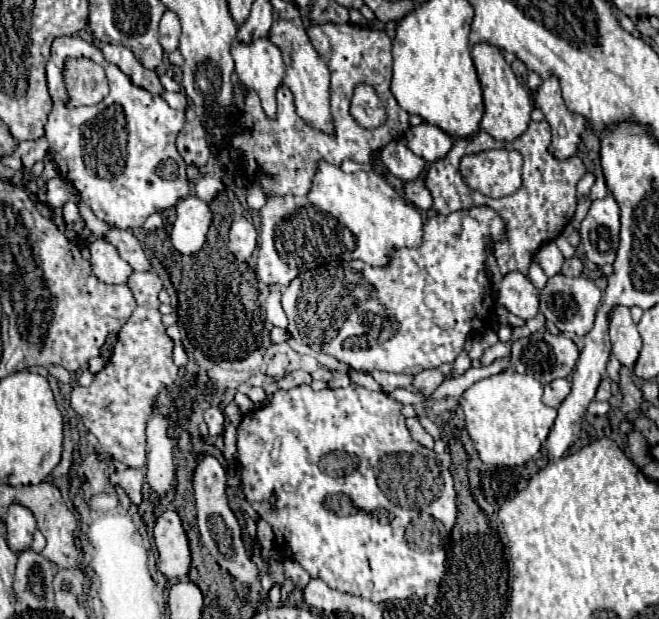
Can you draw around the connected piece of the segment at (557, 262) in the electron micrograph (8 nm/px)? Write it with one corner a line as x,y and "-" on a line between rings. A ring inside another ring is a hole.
547,241
541,245
541,249
535,255
535,261
541,265
541,269
545,271
547,277
553,277
561,271
563,265
563,253
559,251
555,241

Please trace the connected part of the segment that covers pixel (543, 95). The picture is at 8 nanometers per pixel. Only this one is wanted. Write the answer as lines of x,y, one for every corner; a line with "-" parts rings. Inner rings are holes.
555,75
545,77
543,83
539,85
539,89
535,91
535,105
543,111
547,123
551,125
551,133
553,133
551,149
555,157
565,159
575,155
585,127
585,119
577,113
571,113
565,107
561,99
559,79

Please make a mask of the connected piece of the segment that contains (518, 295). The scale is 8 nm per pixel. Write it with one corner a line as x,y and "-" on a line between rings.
511,271
499,281
495,297
499,305
521,319
531,319
539,311
539,291
531,279
519,271

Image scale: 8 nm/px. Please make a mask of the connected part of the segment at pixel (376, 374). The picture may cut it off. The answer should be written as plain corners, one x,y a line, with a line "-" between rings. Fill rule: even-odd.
373,371
373,373
370,373
378,383
381,383
381,387
383,387
385,393
391,393
397,387
411,389
411,385
413,385
413,375
395,375
395,373
382,371

